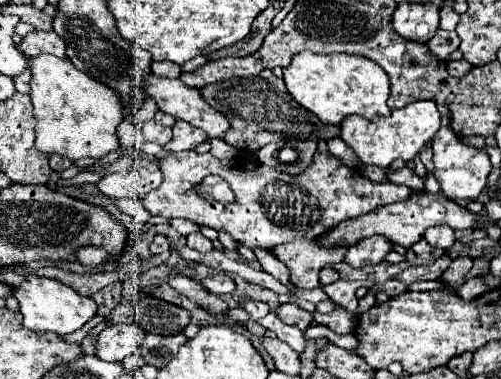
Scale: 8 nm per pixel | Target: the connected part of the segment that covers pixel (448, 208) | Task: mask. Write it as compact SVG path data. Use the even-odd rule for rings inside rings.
M423 190L423 192L413 192L409 196L409 200L405 200L405 202L395 202L395 204L377 208L369 214L357 216L353 220L345 220L339 226L335 226L331 232L323 234L321 240L323 240L325 246L329 246L329 244L349 244L349 246L353 246L361 238L367 238L367 236L373 236L373 234L383 234L393 244L401 244L401 246L409 248L411 244L415 244L423 238L427 228L437 226L437 224L447 224L453 230L473 230L473 228L477 228L479 220L465 206L459 206L453 200L447 200L441 192L431 194L431 192Z

